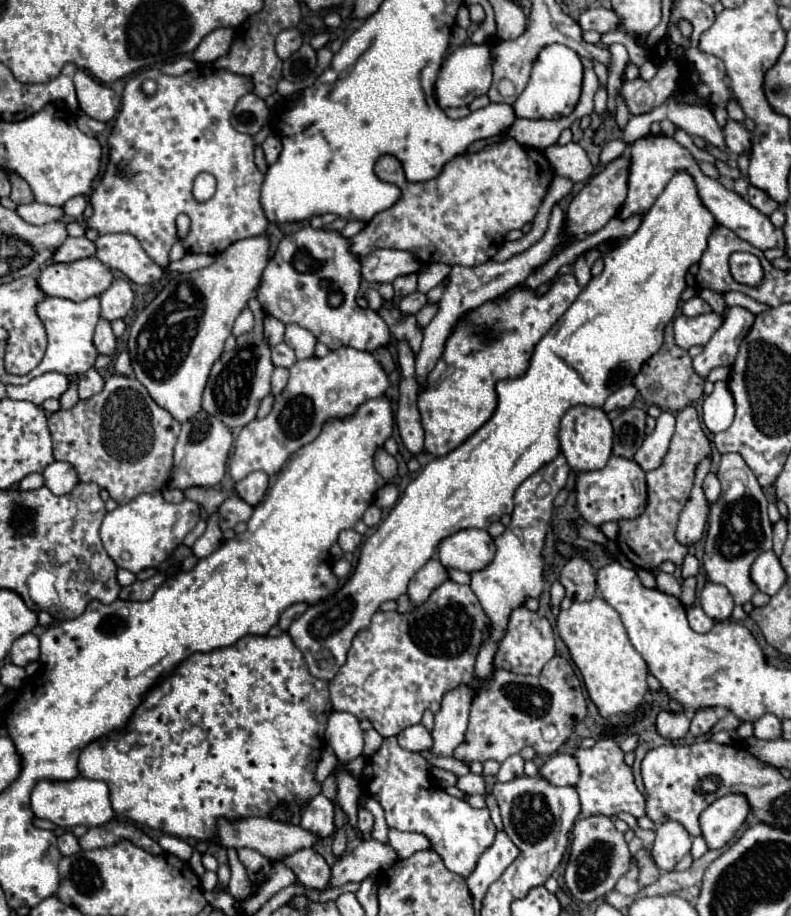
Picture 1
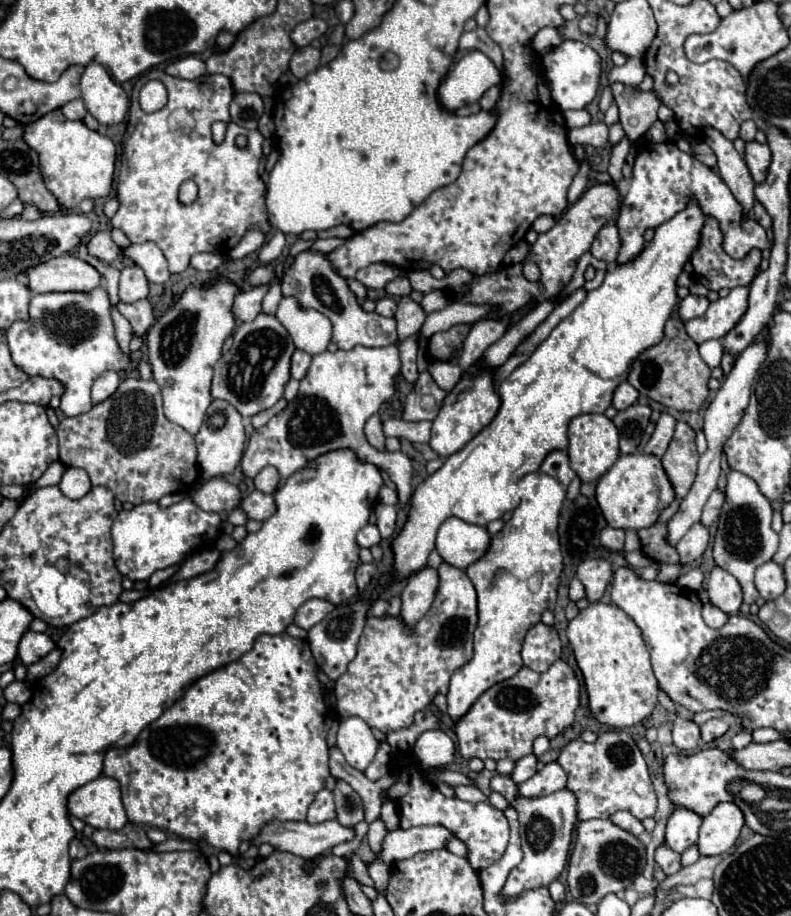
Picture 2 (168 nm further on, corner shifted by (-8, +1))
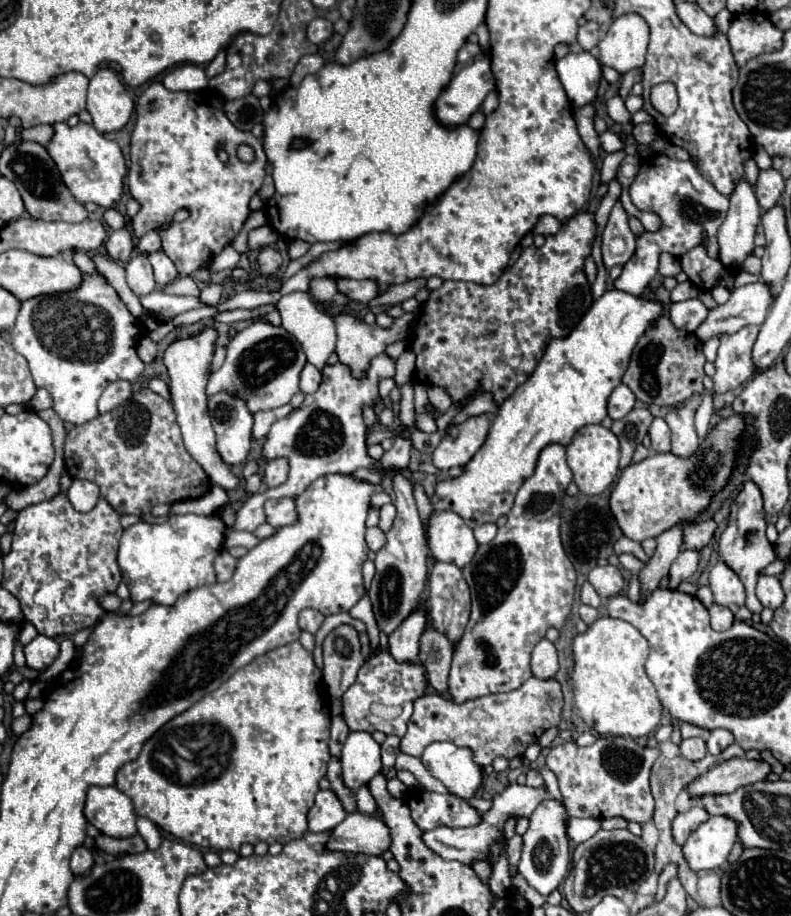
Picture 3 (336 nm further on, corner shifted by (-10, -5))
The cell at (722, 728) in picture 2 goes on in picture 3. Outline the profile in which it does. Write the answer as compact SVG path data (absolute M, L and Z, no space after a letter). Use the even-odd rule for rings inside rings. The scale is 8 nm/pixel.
M714 729L710 731L710 737L706 741L708 753L718 755L722 749L726 749L730 743L734 743L734 735L728 729Z

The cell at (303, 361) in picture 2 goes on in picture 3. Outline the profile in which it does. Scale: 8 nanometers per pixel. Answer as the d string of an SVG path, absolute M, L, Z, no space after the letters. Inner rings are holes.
M306 363L302 373L300 373L300 391L302 393L314 393L318 389L320 381L322 381L320 371L312 363Z

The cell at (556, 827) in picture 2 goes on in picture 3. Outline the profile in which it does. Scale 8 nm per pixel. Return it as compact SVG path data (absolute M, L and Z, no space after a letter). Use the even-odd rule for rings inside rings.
M546 799L542 801L534 815L530 817L530 827L522 835L524 847L522 847L522 859L518 865L518 873L526 879L530 887L534 887L540 895L548 895L554 891L562 879L566 877L568 865L570 865L571 852L569 850L569 838L566 834L566 821L568 811L564 811L564 803L556 799Z

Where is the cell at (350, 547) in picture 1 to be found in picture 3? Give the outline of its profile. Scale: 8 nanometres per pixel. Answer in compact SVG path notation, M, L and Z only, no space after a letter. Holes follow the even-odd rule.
M370 527L370 529L366 529L366 543L368 543L368 547L370 547L372 551L378 551L378 549L384 545L384 539L386 539L386 535L382 533L380 527Z

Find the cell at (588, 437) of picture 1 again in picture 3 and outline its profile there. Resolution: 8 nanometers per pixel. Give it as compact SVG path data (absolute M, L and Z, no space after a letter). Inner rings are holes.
M586 425L580 431L576 431L572 443L566 447L568 451L568 465L574 473L574 483L578 489L586 495L598 495L606 487L612 485L612 481L618 475L618 459L620 459L620 443L616 435L612 435L610 429L604 425Z

